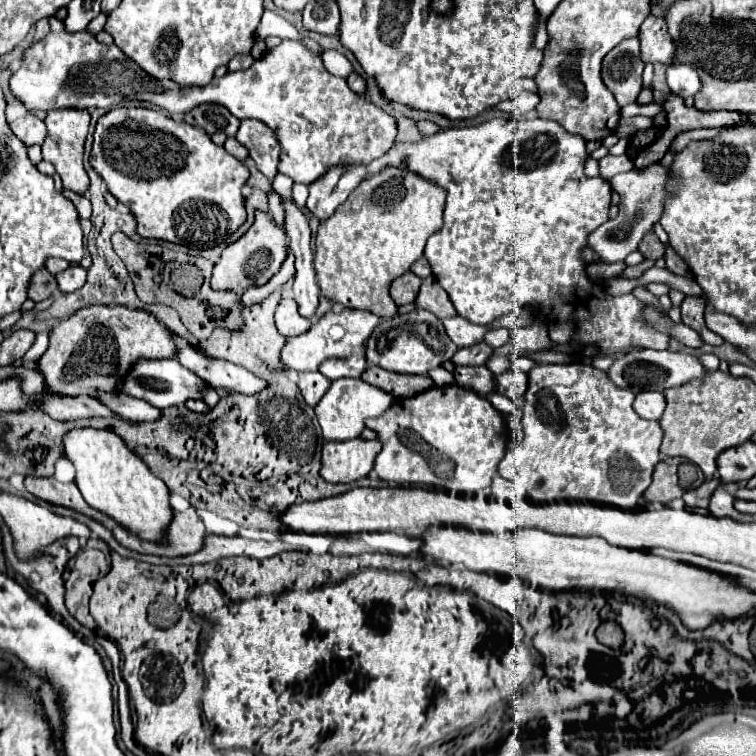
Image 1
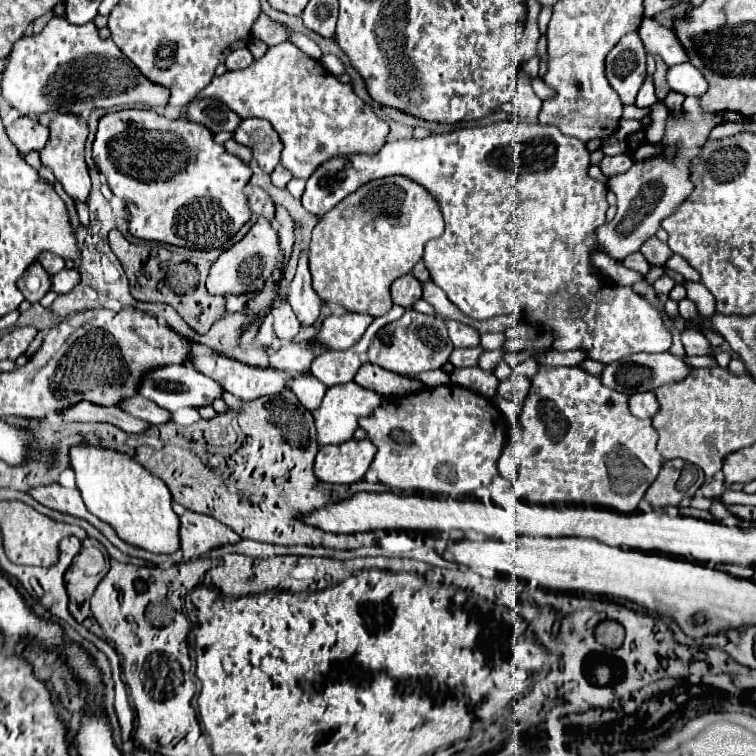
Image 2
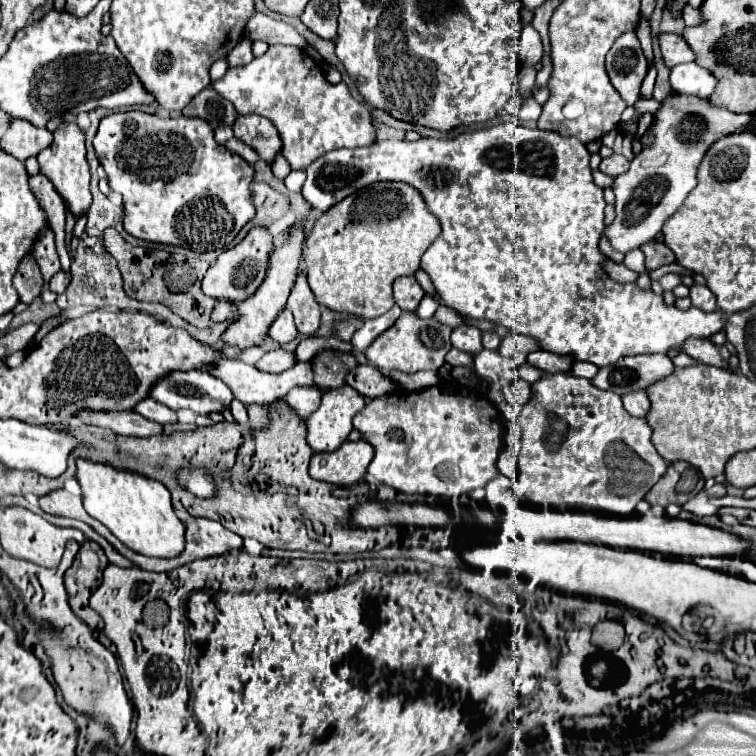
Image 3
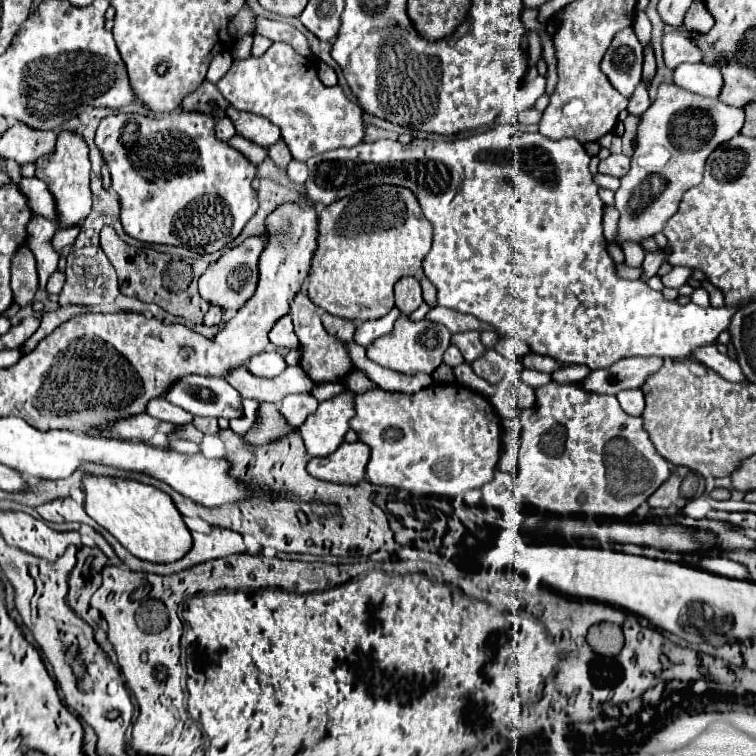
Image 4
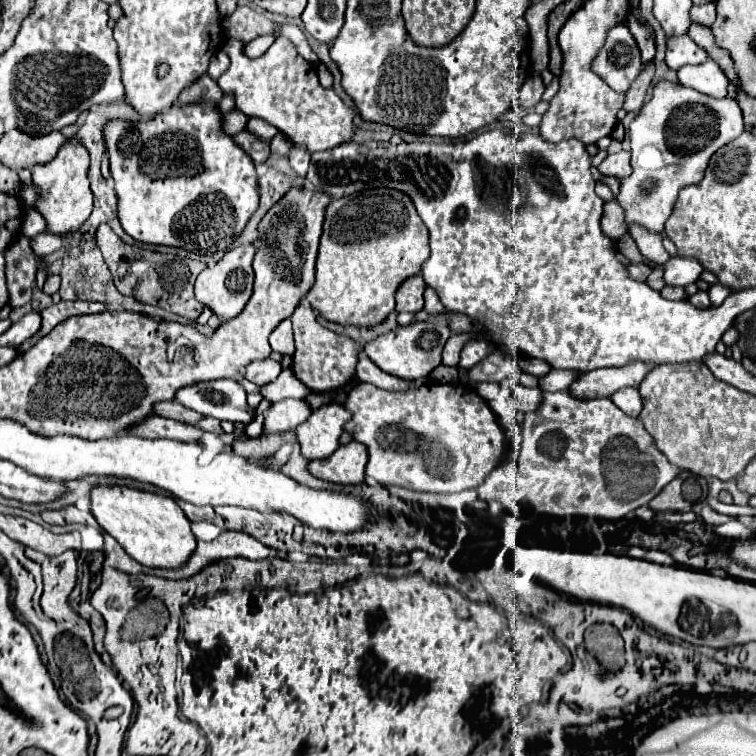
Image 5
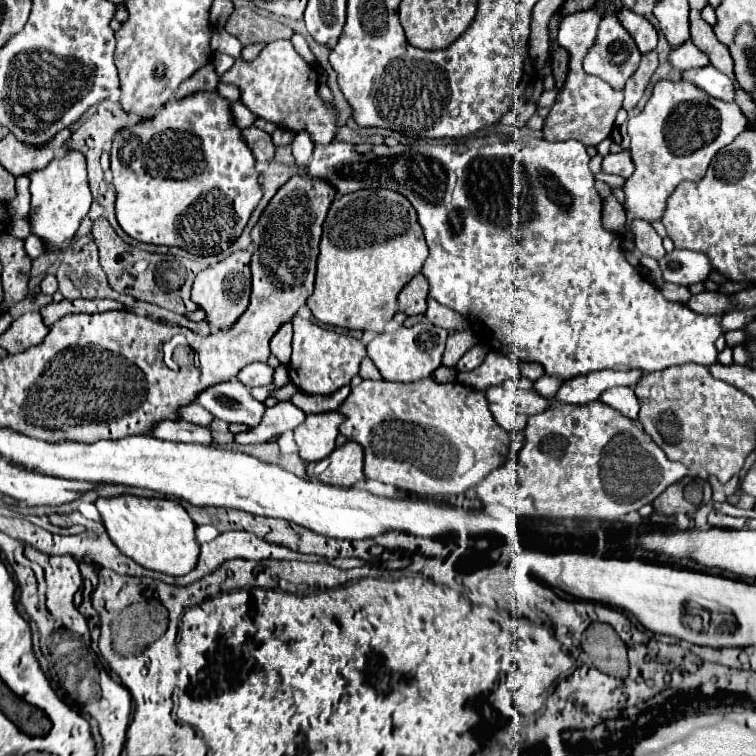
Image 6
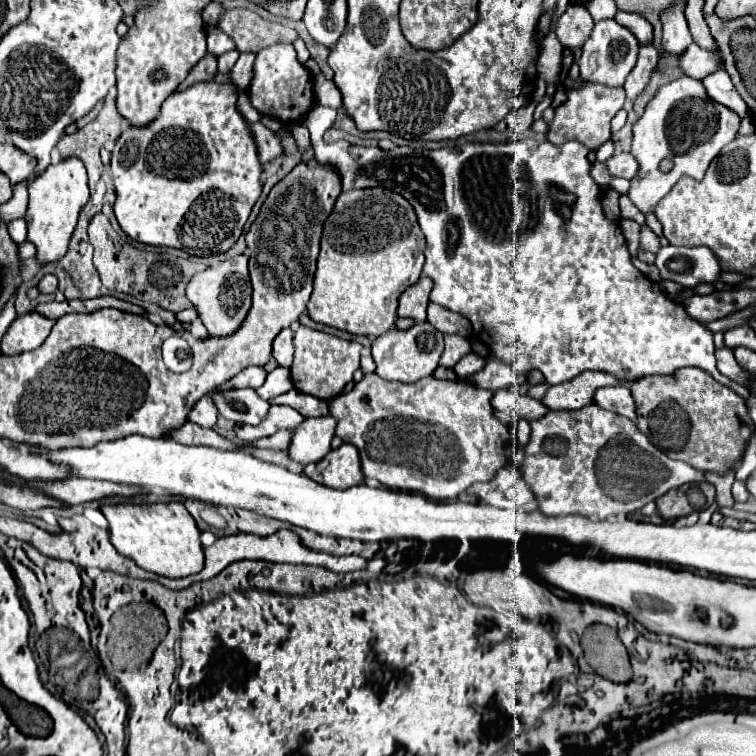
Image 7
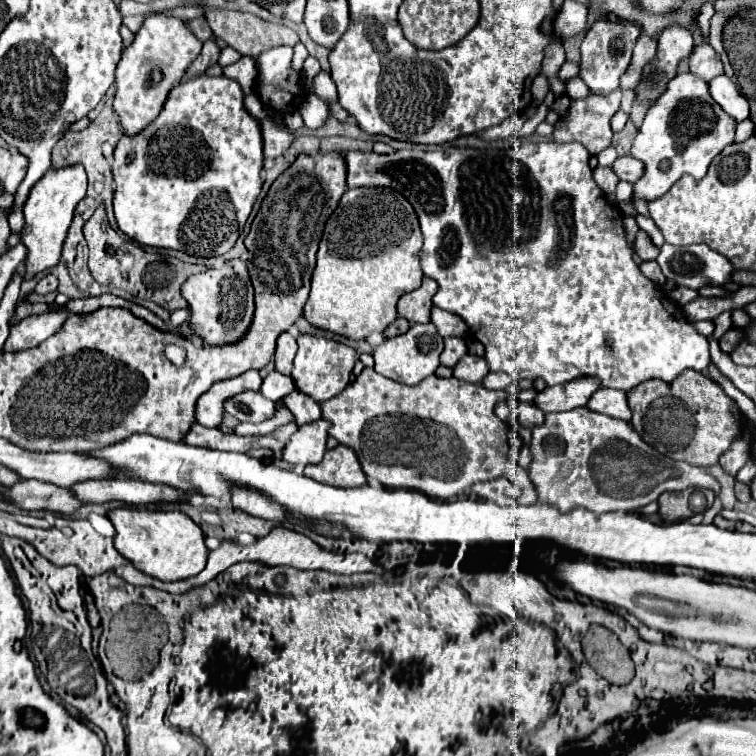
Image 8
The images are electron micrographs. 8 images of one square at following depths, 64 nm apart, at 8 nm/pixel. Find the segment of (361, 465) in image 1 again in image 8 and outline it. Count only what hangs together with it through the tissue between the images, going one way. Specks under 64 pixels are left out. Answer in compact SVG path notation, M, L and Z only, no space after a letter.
M336 446L324 454L324 460L318 464L310 464L304 468L308 478L316 482L338 486L338 488L354 488L366 482L366 476L360 468L356 454L348 446Z

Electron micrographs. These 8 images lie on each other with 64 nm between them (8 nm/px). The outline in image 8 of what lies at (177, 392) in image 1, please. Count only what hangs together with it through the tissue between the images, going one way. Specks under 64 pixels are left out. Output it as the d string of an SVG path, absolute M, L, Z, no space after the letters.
M246 390L242 394L236 394L234 398L228 398L224 402L224 412L234 416L240 422L262 422L272 416L274 402L266 400L260 392Z

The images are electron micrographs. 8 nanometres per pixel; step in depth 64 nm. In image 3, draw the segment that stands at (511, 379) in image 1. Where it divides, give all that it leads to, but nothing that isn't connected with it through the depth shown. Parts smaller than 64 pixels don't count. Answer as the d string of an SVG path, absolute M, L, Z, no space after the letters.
M518 376L512 384L504 388L504 398L514 406L524 406L530 400L530 384Z

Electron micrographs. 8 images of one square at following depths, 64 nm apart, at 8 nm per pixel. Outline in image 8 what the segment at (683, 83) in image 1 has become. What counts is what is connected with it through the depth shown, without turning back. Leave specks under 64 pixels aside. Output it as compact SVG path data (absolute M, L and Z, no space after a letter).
M720 74L718 78L712 78L708 82L710 86L710 96L732 116L736 118L736 122L742 122L748 118L750 110L748 110L748 100L740 94L738 86L726 76Z

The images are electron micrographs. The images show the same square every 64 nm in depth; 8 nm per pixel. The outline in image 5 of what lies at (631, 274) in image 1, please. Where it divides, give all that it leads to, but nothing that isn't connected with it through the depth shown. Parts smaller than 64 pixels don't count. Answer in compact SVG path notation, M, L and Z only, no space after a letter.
M642 262L642 264L628 264L628 266L626 266L626 270L628 270L630 278L640 280L640 282L644 282L644 280L650 276L650 272L652 272L644 262Z

